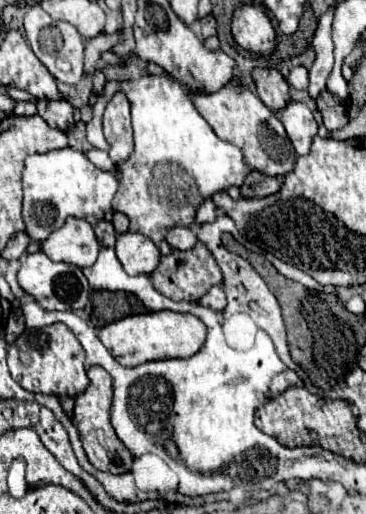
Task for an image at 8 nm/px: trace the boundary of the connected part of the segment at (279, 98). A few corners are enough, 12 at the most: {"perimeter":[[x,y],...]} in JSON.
{"perimeter":[[255,69],[259,99],[275,113],[291,103],[275,69]]}

